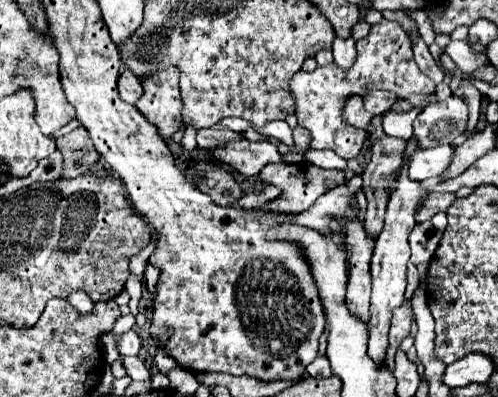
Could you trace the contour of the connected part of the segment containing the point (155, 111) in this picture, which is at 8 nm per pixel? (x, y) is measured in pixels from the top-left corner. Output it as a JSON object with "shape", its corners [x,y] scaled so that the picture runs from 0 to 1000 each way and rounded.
{"shape":[[[345,169],[289,199],[289,239],[273,254],[273,275],[281,275],[281,285],[289,285],[289,295],[313,315],[313,325],[321,325],[321,345],[333,355],[349,330],[357,330],[357,315],[365,310],[357,194],[361,179]]]}

